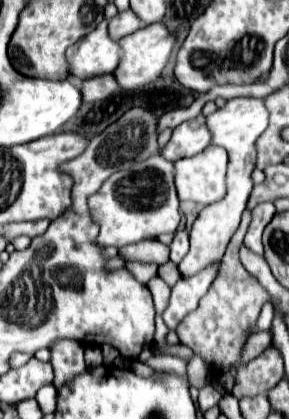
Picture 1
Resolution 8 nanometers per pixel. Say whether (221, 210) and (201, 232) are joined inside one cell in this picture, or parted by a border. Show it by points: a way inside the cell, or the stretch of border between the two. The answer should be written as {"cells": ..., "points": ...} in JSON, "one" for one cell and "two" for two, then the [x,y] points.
{"cells":"one","points":[[214,220]]}

